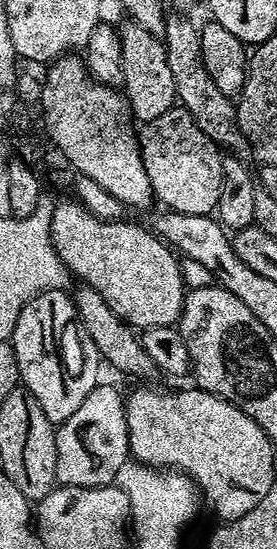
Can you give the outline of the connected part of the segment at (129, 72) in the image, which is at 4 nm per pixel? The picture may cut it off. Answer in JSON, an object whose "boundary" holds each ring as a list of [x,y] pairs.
{"boundary":[[[132,21],[120,24],[119,34],[123,51],[123,94],[129,103],[132,118],[144,125],[155,121],[155,117],[163,117],[163,113],[167,113],[177,103],[175,77],[171,77],[165,45],[158,36]]]}

